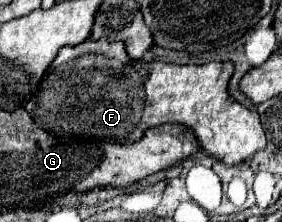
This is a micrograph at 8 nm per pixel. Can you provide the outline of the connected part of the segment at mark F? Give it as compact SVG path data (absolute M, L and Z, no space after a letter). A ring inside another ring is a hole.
M87 40L79 46L65 46L53 60L41 80L41 90L25 106L33 122L55 136L83 134L97 140L111 142L137 142L147 128L179 122L193 128L201 142L201 148L219 158L225 164L239 164L249 160L255 152L265 148L265 128L255 110L245 108L229 96L229 80L233 74L233 62L209 62L209 64L165 64L165 62L143 62L133 60L125 52L123 42Z

